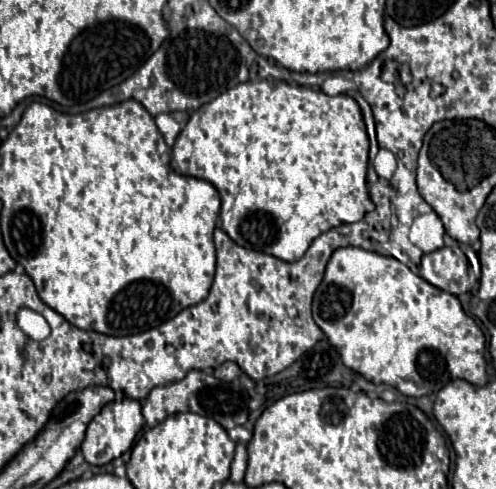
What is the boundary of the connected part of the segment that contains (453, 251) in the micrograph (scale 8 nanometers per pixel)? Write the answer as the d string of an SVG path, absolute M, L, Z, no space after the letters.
M442 247L422 255L420 277L424 277L430 285L456 296L469 292L478 282L460 247Z

